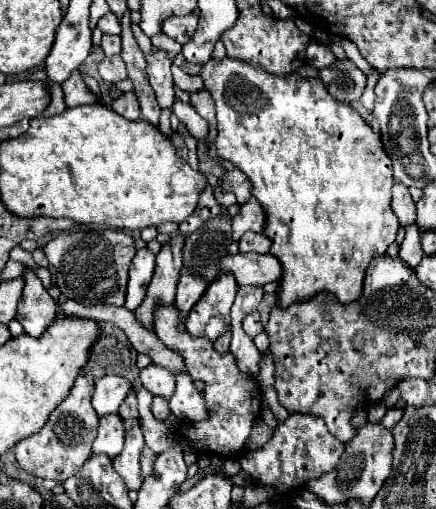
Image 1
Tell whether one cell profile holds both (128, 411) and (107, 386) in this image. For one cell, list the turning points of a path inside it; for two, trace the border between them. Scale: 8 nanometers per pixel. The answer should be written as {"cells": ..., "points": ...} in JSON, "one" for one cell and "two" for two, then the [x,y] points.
{"cells":"two","points":[[118,414],[120,405],[123,405],[123,402],[128,398],[128,395],[130,395],[130,393],[135,392]]}

